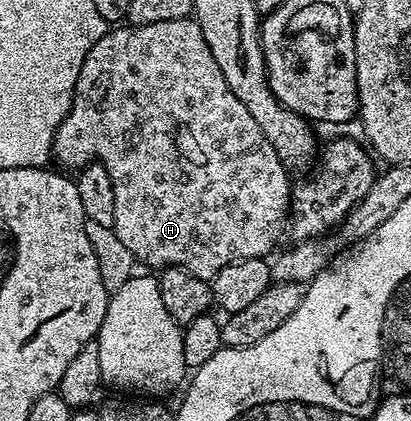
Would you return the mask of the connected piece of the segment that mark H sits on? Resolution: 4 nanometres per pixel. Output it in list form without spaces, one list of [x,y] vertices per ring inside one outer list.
[[[192,17],[154,21],[154,25],[141,27],[116,25],[104,34],[102,41],[98,41],[94,49],[86,53],[86,61],[82,61],[82,69],[74,85],[72,104],[62,125],[58,125],[52,142],[52,159],[60,162],[61,168],[83,169],[95,162],[104,166],[114,185],[114,228],[118,238],[126,245],[137,264],[145,263],[148,267],[156,267],[155,269],[181,267],[194,273],[194,277],[210,281],[219,271],[226,269],[226,265],[271,256],[277,250],[276,242],[279,241],[280,234],[286,231],[286,224],[290,219],[294,186],[293,180],[288,180],[290,172],[278,157],[274,145],[270,145],[262,129],[258,129],[258,121],[250,117],[246,105],[242,105],[242,101],[238,101],[238,97],[230,93],[230,85],[226,85],[226,77],[222,77],[222,69],[218,69],[218,61],[214,61],[214,53],[210,53],[210,45],[206,45],[206,37],[202,37],[202,29]]]

